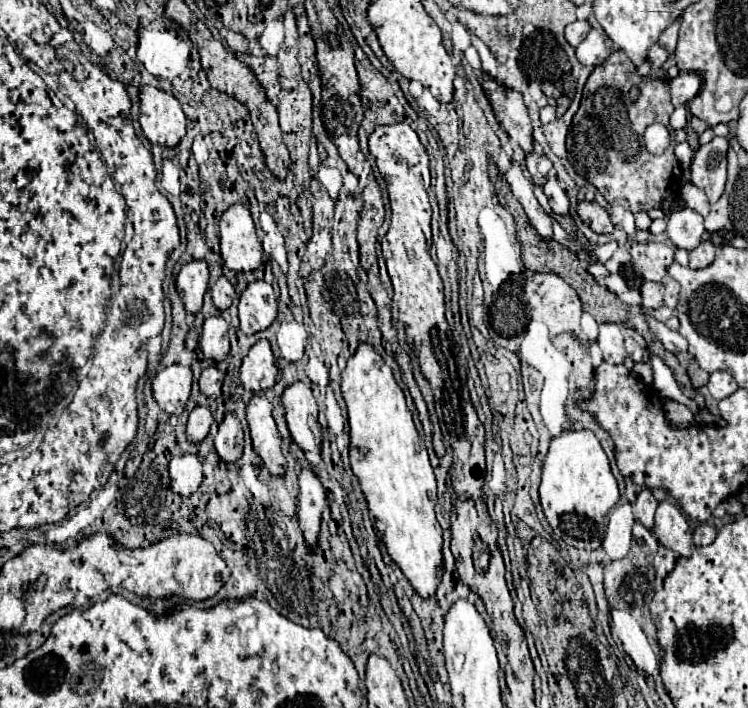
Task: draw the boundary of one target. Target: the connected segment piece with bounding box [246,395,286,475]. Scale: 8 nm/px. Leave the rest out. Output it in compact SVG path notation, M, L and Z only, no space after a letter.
M254 395L246 407L246 419L254 451L262 457L264 465L272 475L284 475L286 459L280 451L282 439L272 419L272 403L262 395Z

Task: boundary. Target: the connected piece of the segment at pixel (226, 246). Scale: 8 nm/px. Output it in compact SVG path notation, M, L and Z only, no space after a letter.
M240 203L230 205L220 219L220 255L232 271L254 271L262 265L252 215Z

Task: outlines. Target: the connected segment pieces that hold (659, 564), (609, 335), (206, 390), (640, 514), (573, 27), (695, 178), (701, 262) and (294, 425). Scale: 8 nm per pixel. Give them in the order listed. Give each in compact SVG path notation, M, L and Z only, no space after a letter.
M660 545L660 547L658 547L658 553L656 553L656 557L654 557L656 577L662 581L662 579L672 571L674 563L676 563L676 555L674 555L674 551L668 549L668 547L664 547L664 545Z
M602 323L596 343L598 343L606 363L610 363L610 365L624 363L626 351L624 351L624 333L622 333L620 325L616 325L616 323Z
M214 365L202 369L202 375L200 375L200 391L206 395L206 397L218 397L220 395L220 389L222 389L222 371Z
M642 489L636 503L632 505L634 509L634 517L646 527L646 529L652 529L654 527L654 511L656 511L656 505L658 501L654 499L652 491L650 489Z
M574 21L566 27L566 41L572 45L572 47L578 47L584 37L588 35L590 31L590 23L588 21Z
M714 137L710 143L698 147L690 165L690 183L706 193L710 205L716 203L724 191L726 151L728 151L728 139Z
M702 241L696 249L690 251L690 267L692 269L704 269L708 265L712 265L716 255L716 249L710 241Z
M298 381L286 387L282 395L282 405L286 409L288 429L298 447L302 451L318 451L320 449L318 405L310 385Z

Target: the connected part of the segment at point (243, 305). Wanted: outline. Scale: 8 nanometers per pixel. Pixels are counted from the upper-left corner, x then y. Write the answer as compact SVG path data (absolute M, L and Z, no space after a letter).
M262 279L248 283L238 303L240 329L246 335L254 335L272 325L272 321L276 319L276 311L278 311L278 301L272 285Z

